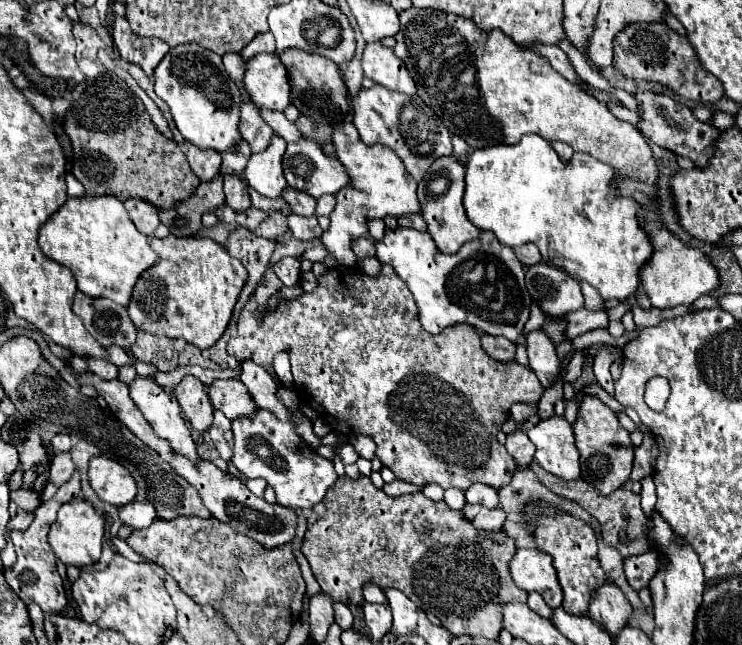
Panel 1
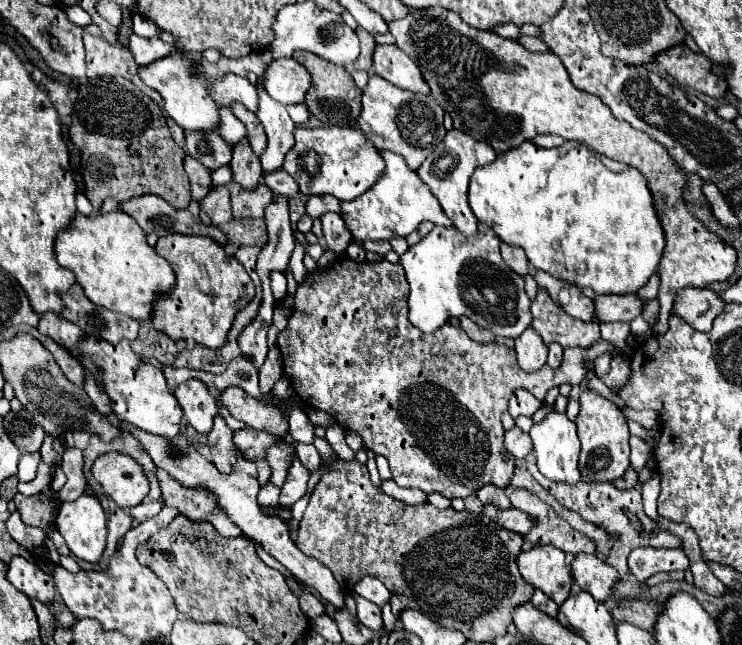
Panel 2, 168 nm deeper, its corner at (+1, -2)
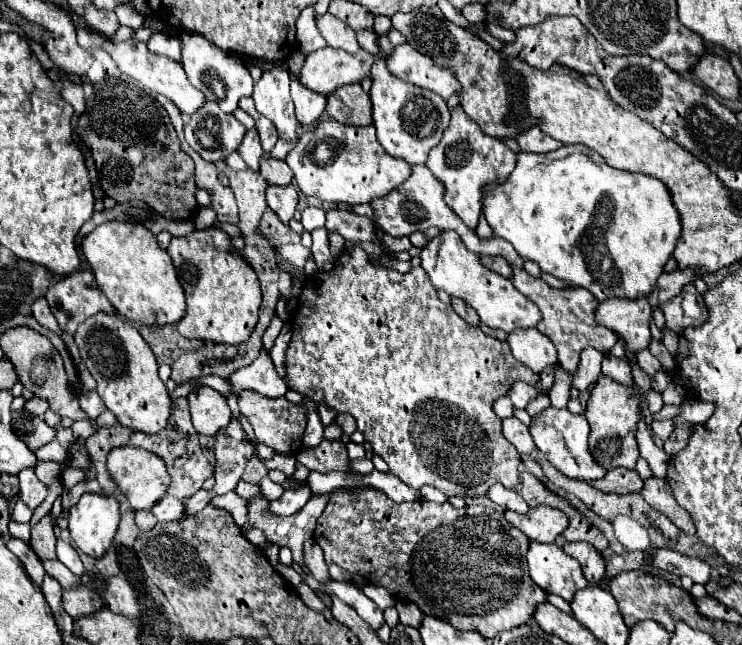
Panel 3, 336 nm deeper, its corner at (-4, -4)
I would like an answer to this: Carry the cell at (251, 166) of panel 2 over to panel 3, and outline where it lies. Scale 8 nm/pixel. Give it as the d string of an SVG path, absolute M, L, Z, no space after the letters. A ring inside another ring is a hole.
M250 129L246 135L244 135L244 141L240 143L238 147L238 153L244 157L244 161L248 163L248 169L252 171L258 171L260 167L260 159L264 155L262 147L260 147L260 139L258 139L258 133L254 129Z

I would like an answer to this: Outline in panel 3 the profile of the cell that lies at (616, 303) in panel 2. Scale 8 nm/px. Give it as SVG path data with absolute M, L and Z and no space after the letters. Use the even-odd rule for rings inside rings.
M676 269L672 273L662 273L658 277L658 283L654 287L654 291L648 295L650 299L650 305L656 309L658 303L666 303L670 301L674 295L678 295L682 291L684 285L690 285L698 275L698 271L694 269Z

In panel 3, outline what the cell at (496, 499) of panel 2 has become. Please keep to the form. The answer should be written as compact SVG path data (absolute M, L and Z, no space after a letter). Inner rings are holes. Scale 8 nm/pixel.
M494 485L490 489L490 499L494 503L498 503L500 507L510 509L510 511L516 511L516 513L526 513L530 509L516 491L510 491L510 489L502 487L502 485Z

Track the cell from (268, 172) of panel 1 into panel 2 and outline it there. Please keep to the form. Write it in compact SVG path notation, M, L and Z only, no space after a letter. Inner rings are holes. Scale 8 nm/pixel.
M257 85L259 89L259 111L257 117L265 127L267 133L267 149L261 155L261 167L263 167L263 175L265 173L273 173L277 169L283 167L283 159L287 155L287 151L293 147L293 121L285 111L285 105L273 101L263 89L261 85Z

